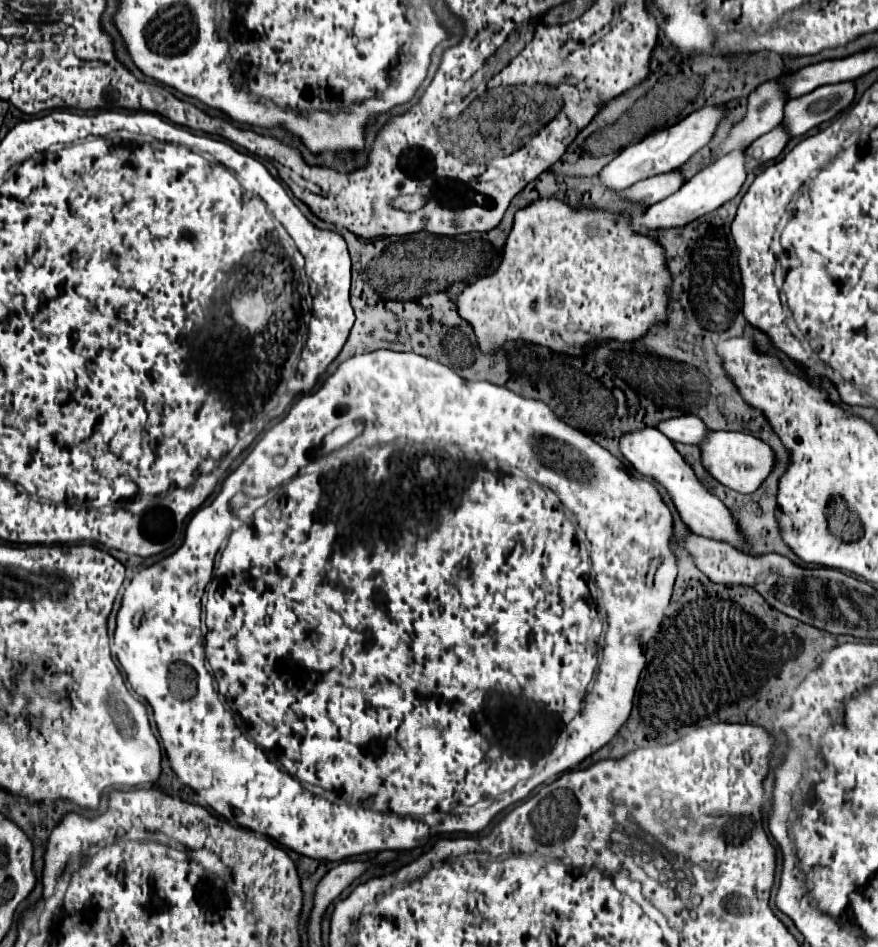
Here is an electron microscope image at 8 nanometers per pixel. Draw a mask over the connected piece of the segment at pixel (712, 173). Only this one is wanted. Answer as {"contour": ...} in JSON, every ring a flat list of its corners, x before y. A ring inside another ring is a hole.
{"contour":[[736,151,730,153,726,157,722,157,720,161,704,167,704,171,698,171,690,181,686,181,676,193,672,193,670,197,658,201,656,205,650,205,646,209,646,213,642,215,642,227,646,227,648,231,658,231,658,229,676,229,676,227,684,227,686,223,718,209,720,205,724,205,726,201,730,201,742,187,746,179,746,171,744,171,744,153]]}

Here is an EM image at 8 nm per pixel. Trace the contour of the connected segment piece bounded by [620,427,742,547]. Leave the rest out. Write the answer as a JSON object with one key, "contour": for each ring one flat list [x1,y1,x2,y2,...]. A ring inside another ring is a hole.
{"contour":[[644,427,644,429,630,431,624,437,620,437,620,453,632,463,632,467,640,475,644,475,648,479,654,479,656,483,660,483,666,489,666,493,670,495,680,519,694,533,710,537,710,539,726,541,734,547,742,545,742,535,738,531,736,519,732,519,732,513,726,509,726,505,718,497,714,497,708,489,702,487,702,483,694,475,692,467,678,455,678,451,674,449,672,441,666,435,662,435,654,427]]}

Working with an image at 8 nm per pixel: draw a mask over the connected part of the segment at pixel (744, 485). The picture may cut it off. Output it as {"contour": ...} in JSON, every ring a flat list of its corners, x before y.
{"contour":[[708,431,704,441,698,445,702,455,704,469,722,485,738,491,738,493,752,493,760,487,760,483,768,477,774,465,772,449,762,443,760,439,746,435,746,433,732,433,732,431]]}

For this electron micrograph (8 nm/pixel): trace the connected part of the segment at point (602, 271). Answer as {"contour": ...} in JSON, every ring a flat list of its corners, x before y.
{"contour":[[540,199,536,203,532,203,526,209,520,209,514,217,514,227,508,235,508,241,504,245,504,257,502,263,498,267,498,271,490,277,482,277,478,279,474,285,466,287,460,295,458,295,458,311,460,315,472,323,476,337,478,337,478,345,484,349,484,353,492,353,494,349,498,349,504,341,530,341,530,343,542,343,544,347,550,347,554,351,562,351,562,353,578,353,580,347,592,339,620,339,620,341,636,341,640,339,656,321,664,321,666,315,666,303,668,303,668,287,670,287,670,273,666,269,666,261,664,261,664,249,650,237,642,237,642,235,634,235,628,229,626,219,620,219,616,215,604,213,604,211,586,211,586,209,570,209,566,203,558,201,558,199]]}

